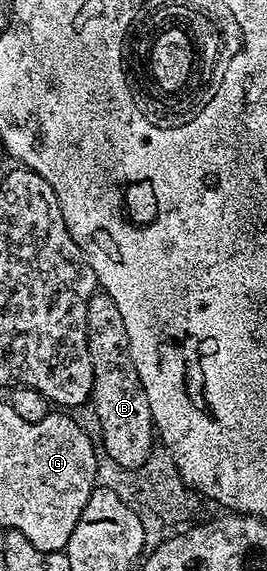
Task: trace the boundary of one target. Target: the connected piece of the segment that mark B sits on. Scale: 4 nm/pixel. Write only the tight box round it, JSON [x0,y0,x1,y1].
[87,293,155,469]

